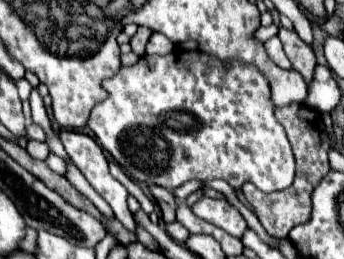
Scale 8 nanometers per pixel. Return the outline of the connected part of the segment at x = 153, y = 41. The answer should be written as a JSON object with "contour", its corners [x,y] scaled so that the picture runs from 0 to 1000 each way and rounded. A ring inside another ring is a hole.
{"contour":[[[442,131],[424,170],[424,208],[494,208],[494,178],[506,178],[483,139]]]}

